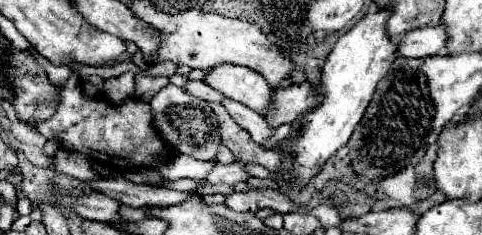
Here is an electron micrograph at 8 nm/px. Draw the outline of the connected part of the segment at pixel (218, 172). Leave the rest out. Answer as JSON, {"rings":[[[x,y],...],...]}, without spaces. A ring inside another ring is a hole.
{"rings":[[[215,164],[213,170],[207,174],[209,184],[235,184],[235,182],[245,182],[251,178],[245,170],[241,170],[239,164]]]}

